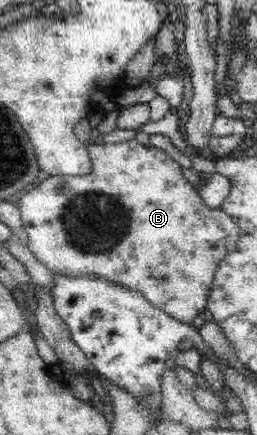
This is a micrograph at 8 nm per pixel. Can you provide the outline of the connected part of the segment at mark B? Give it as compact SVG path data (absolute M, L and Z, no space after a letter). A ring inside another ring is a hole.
M94 139L88 146L86 153L92 162L90 173L77 177L50 176L45 181L40 182L37 187L21 196L17 206L22 215L24 229L26 229L28 235L29 249L35 258L51 271L68 276L100 275L106 277L108 281L120 283L142 293L146 300L150 301L150 304L162 309L162 312L166 312L171 318L182 323L191 324L199 312L206 310L207 294L214 280L214 273L218 268L218 263L236 248L237 242L240 240L241 230L238 223L221 208L218 210L206 208L201 203L198 191L193 189L192 184L188 183L182 176L183 168L181 167L183 165L178 166L170 157L166 157L160 149L156 149L154 146L151 149L146 149L141 144L138 144L136 139L113 145L104 144L98 139Z

